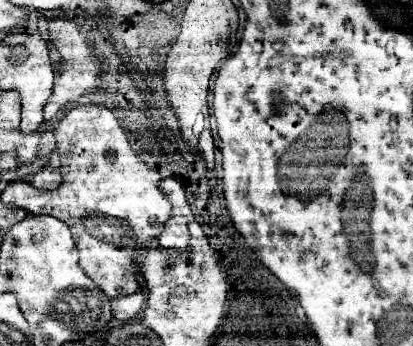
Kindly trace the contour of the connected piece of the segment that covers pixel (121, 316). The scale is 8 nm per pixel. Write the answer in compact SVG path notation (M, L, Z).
M133 293L133 295L125 295L125 297L119 297L119 299L113 299L111 307L113 307L113 315L117 321L121 323L127 323L127 321L133 321L141 307L143 307L143 293Z

